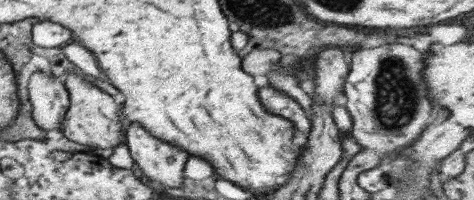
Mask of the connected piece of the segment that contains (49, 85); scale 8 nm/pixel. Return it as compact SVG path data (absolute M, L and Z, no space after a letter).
M37 71L31 75L28 89L33 121L47 133L53 130L63 133L61 123L65 121L70 98L62 79Z

